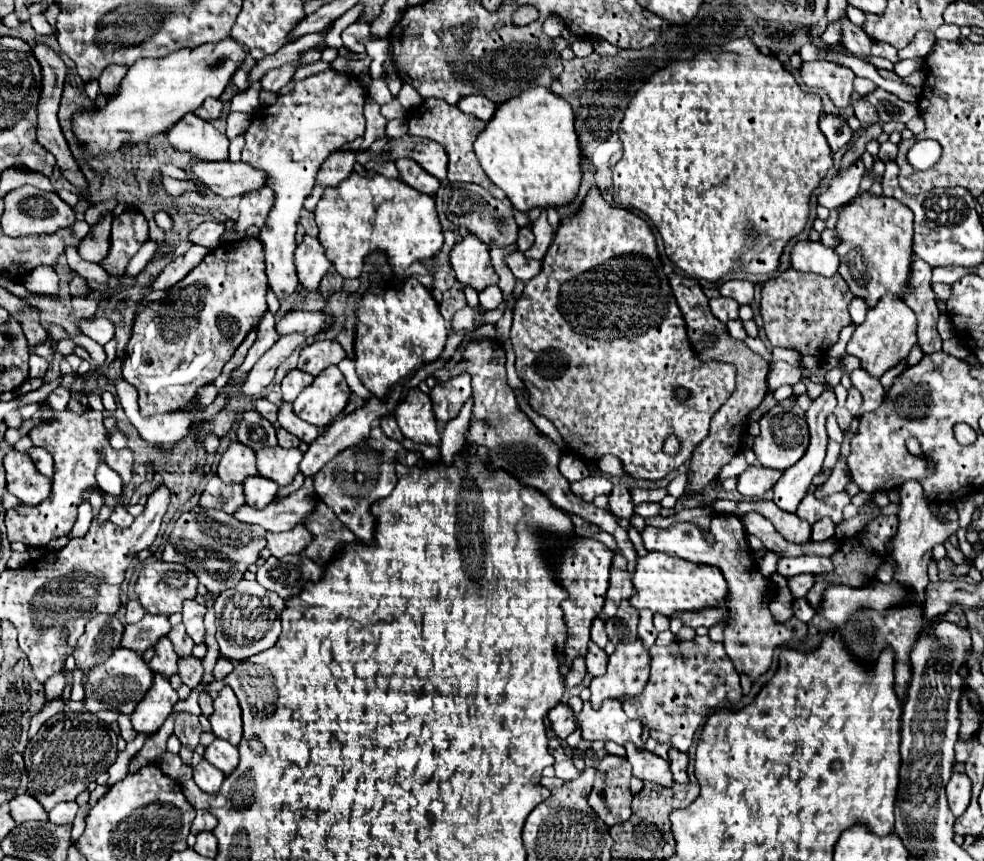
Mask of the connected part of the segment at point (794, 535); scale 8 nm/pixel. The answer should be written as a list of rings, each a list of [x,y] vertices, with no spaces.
[[[746,500],[746,502],[740,502],[738,504],[738,516],[742,516],[744,512],[758,512],[762,514],[764,518],[768,518],[774,528],[788,540],[788,542],[796,542],[796,544],[802,544],[802,542],[808,542],[810,540],[810,530],[812,526],[798,518],[796,514],[788,514],[784,510],[780,510],[772,500]]]

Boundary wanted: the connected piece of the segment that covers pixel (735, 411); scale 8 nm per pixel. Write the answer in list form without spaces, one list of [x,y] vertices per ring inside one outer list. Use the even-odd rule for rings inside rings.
[[[670,274],[670,286],[672,286],[672,294],[676,296],[676,302],[684,314],[686,320],[686,328],[688,328],[688,338],[694,344],[700,360],[722,360],[722,362],[732,362],[738,372],[736,372],[736,390],[734,394],[728,398],[728,402],[714,414],[712,424],[710,424],[710,432],[704,438],[704,442],[700,442],[700,446],[694,450],[692,460],[690,460],[690,474],[688,474],[688,488],[686,494],[700,494],[704,490],[704,486],[718,476],[720,468],[724,464],[730,462],[730,458],[742,450],[742,442],[744,442],[744,434],[748,430],[748,422],[746,416],[752,408],[756,408],[764,394],[768,392],[766,388],[766,376],[770,370],[770,364],[756,352],[752,352],[742,340],[736,340],[728,334],[726,324],[716,322],[716,318],[712,318],[712,312],[708,310],[708,298],[704,296],[700,284],[696,278],[684,276],[684,274]]]

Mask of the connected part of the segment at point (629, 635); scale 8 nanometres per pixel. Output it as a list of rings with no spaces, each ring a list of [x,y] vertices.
[[[620,604],[618,614],[614,618],[604,620],[606,622],[606,634],[610,642],[634,642],[638,638],[638,610],[634,610],[630,604]]]

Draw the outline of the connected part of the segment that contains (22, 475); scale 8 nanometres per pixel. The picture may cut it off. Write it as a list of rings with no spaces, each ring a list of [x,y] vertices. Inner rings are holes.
[[[10,450],[4,456],[8,492],[28,506],[40,504],[50,494],[50,480],[44,478],[28,454]]]

